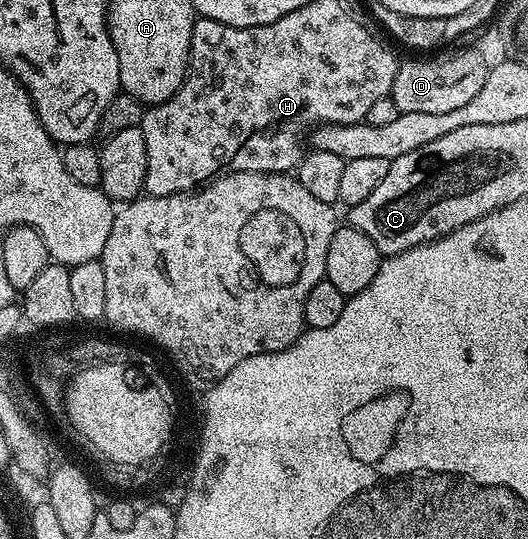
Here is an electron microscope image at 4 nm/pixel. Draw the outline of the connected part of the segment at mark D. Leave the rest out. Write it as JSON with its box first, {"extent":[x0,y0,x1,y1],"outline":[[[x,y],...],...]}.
{"extent":[389,52,489,114],"outline":[[[457,52],[446,60],[417,59],[421,60],[402,59],[398,63],[395,82],[389,91],[395,106],[407,114],[447,114],[447,110],[459,110],[459,106],[467,106],[479,94],[489,73],[487,63],[477,52]]]}

